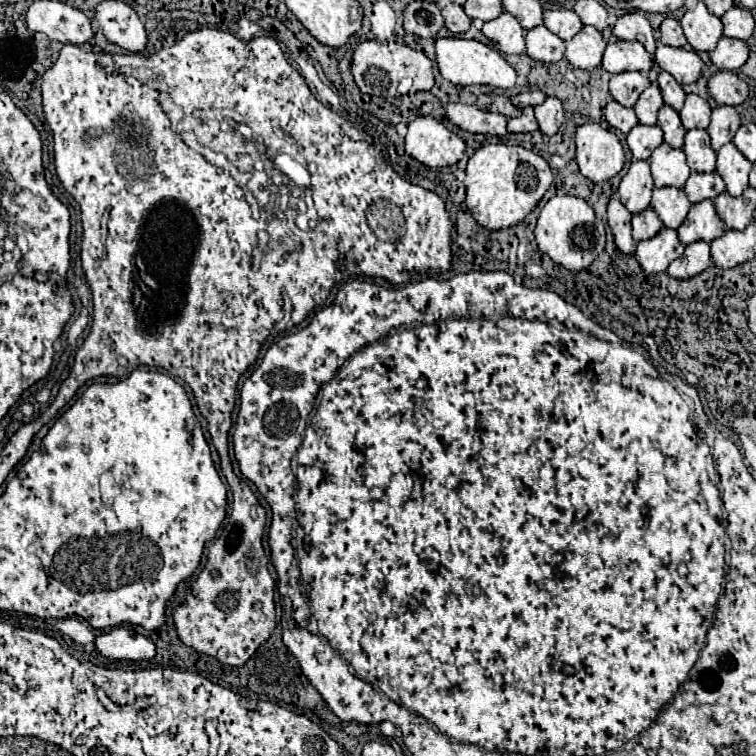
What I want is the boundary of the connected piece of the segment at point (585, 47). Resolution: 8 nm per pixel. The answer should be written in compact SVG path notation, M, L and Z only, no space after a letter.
M583 26L581 32L577 32L565 48L565 58L573 68L581 70L593 70L601 64L601 56L605 50L605 42L601 32L593 26Z

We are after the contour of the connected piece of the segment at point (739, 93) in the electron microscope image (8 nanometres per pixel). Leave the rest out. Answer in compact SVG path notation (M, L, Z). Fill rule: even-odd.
M717 72L707 82L709 94L717 104L737 106L747 98L747 84L735 72Z

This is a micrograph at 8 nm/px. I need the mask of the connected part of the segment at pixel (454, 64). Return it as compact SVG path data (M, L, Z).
M439 38L435 40L437 50L437 66L445 80L451 84L471 86L471 84L485 84L493 88L509 90L515 86L515 70L503 60L503 56L489 46L477 42L477 40L465 40L465 38Z

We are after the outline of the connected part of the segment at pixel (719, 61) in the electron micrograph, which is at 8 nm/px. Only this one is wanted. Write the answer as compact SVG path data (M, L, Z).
M721 38L717 48L709 52L709 58L717 70L739 70L749 58L749 48L743 40Z

